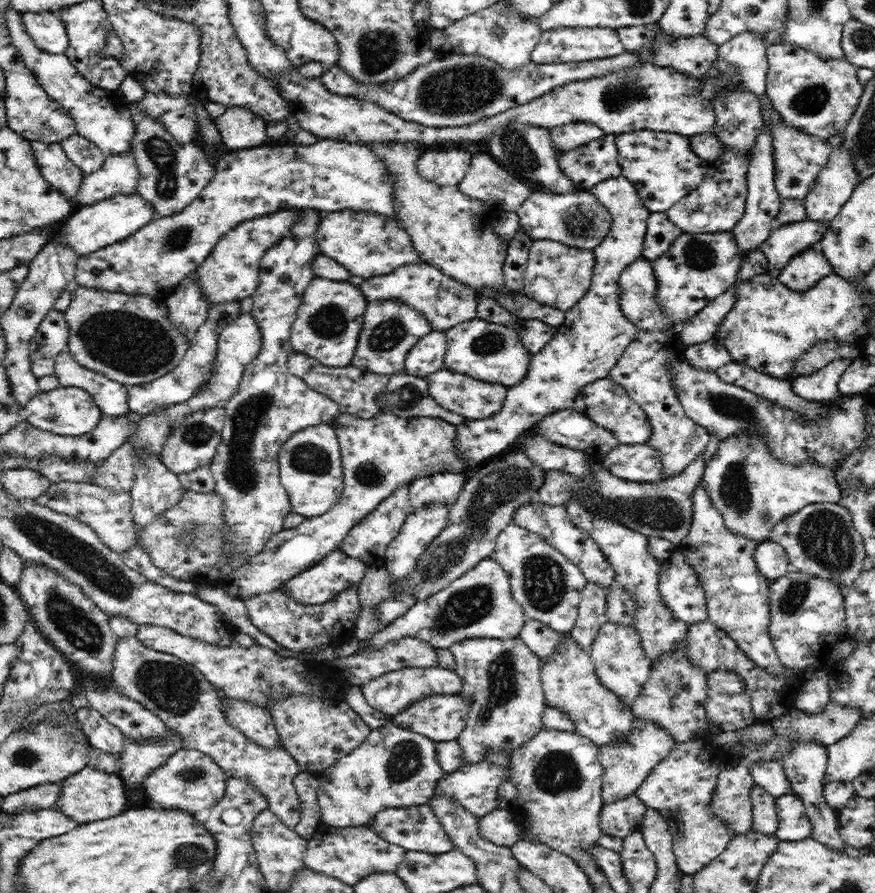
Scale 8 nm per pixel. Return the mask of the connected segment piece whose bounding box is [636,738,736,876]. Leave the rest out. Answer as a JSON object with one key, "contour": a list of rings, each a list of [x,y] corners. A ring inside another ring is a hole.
{"contour":[[[707,738],[677,742],[670,756],[653,769],[636,792],[646,806],[655,808],[662,815],[672,816],[673,820],[670,819],[667,824],[673,837],[675,863],[686,876],[698,872],[708,861],[722,854],[728,842],[736,836],[734,829],[712,807],[720,768],[712,760],[713,746],[709,743]]]}

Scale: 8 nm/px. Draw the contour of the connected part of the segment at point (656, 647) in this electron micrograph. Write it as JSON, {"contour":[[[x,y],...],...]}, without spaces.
{"contour":[[[568,503],[566,506],[568,507],[568,514],[572,517],[576,526],[587,530],[590,536],[596,541],[597,547],[600,549],[601,554],[604,555],[605,561],[612,569],[615,586],[621,587],[624,595],[629,596],[629,600],[633,604],[631,624],[642,637],[646,655],[652,657],[652,660],[656,660],[664,651],[667,651],[670,647],[674,647],[674,644],[686,635],[689,630],[689,624],[678,619],[673,614],[673,610],[668,607],[668,604],[664,602],[660,594],[659,580],[663,560],[652,553],[650,539],[647,536],[636,531],[628,530],[614,522],[605,522],[605,520],[601,520],[597,516],[592,516],[588,511],[580,508],[578,503]]]}

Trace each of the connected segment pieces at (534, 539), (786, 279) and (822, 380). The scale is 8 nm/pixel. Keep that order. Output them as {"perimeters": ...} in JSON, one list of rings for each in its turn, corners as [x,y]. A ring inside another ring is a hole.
{"perimeters":[[[[510,521],[496,539],[492,558],[510,575],[514,599],[524,607],[526,617],[536,618],[556,632],[570,632],[576,626],[579,596],[589,583],[584,573],[556,547],[527,528]]],[[[816,246],[804,248],[802,252],[794,254],[788,264],[779,272],[779,279],[789,286],[806,290],[812,288],[817,280],[833,272],[832,266],[823,251],[817,251]]],[[[838,360],[816,375],[793,380],[792,387],[794,387],[794,391],[800,393],[802,397],[833,404],[838,400],[842,400],[842,398],[846,398],[846,395],[840,391],[838,382],[840,382],[844,370],[846,370],[850,364],[850,361]]]]}

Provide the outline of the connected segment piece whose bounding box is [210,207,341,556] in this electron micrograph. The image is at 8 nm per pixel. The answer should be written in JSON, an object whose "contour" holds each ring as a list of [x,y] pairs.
{"contour":[[[312,207],[297,208],[292,211],[295,211],[296,220],[294,220],[294,224],[290,225],[289,232],[286,232],[286,234],[284,234],[284,236],[282,236],[278,242],[274,242],[272,246],[269,246],[268,250],[262,254],[259,260],[258,277],[260,279],[260,283],[258,284],[254,295],[252,295],[254,303],[251,311],[254,313],[254,317],[256,317],[258,325],[260,325],[263,338],[262,348],[260,348],[258,357],[251,364],[246,366],[242,380],[239,382],[237,391],[231,396],[230,400],[223,403],[225,407],[225,422],[221,432],[221,439],[219,445],[217,446],[217,451],[215,452],[214,458],[210,462],[211,471],[214,473],[214,477],[216,477],[215,491],[216,493],[220,493],[220,495],[222,495],[222,499],[225,503],[224,515],[226,515],[226,521],[228,521],[228,525],[232,525],[232,529],[234,529],[234,534],[228,534],[230,547],[236,547],[238,551],[250,553],[250,556],[260,552],[261,548],[264,546],[264,543],[268,542],[268,540],[270,540],[274,534],[280,532],[280,530],[283,529],[283,520],[286,518],[287,513],[291,512],[288,493],[285,491],[285,488],[279,481],[279,456],[280,452],[282,452],[284,444],[286,444],[286,442],[288,442],[288,440],[290,440],[290,438],[292,438],[296,432],[306,430],[306,428],[317,424],[328,423],[330,419],[336,418],[341,413],[339,404],[337,402],[334,402],[334,400],[328,398],[328,396],[322,394],[321,392],[316,392],[312,387],[306,384],[304,379],[300,379],[297,376],[294,376],[287,368],[286,360],[288,360],[288,356],[292,354],[291,352],[294,351],[294,348],[292,348],[292,345],[289,343],[289,328],[291,327],[292,321],[296,318],[298,307],[304,296],[304,290],[306,290],[306,288],[309,286],[310,280],[315,277],[313,261],[316,259],[316,256],[321,255],[317,242],[317,233],[319,232],[320,224],[322,223],[323,217],[325,215],[325,213],[323,213],[320,209]]]}

